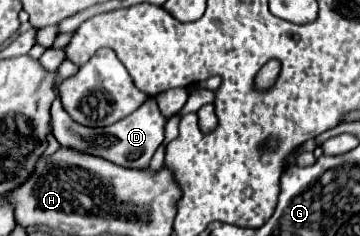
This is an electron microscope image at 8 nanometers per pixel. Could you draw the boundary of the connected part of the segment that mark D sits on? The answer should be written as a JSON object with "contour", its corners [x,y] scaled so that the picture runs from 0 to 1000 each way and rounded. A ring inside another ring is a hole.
{"contour":[[[414,411],[375,479],[353,487],[347,504],[325,513],[319,530],[303,538],[236,538],[208,521],[186,470],[169,453],[169,428],[158,419],[142,453],[142,530],[147,530],[147,581],[158,589],[158,606],[169,623],[192,623],[192,631],[214,631],[247,657],[269,657],[286,665],[319,699],[336,708],[364,708],[364,716],[408,716],[414,682],[431,648],[431,631],[453,606],[458,589],[458,521],[464,504],[447,487],[436,436],[425,411]]]}

